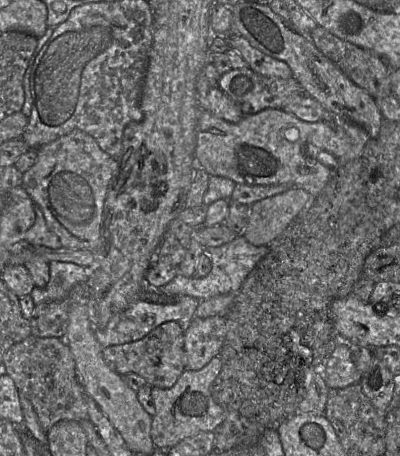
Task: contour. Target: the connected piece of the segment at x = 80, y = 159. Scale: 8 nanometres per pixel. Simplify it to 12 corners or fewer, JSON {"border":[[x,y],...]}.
{"border":[[86,132],[36,149],[22,187],[72,250],[101,246],[119,162]]}

